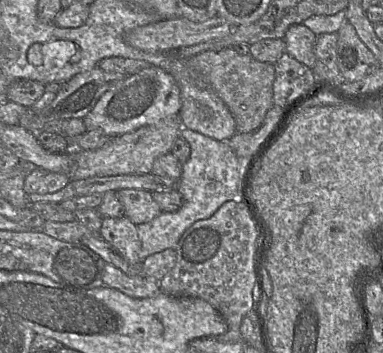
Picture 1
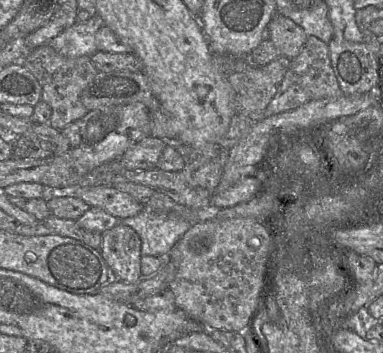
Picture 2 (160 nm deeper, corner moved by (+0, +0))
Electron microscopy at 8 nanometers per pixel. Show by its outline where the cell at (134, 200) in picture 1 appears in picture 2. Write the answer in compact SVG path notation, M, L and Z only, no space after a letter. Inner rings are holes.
M110 185L81 186L76 197L91 208L100 208L119 220L137 216L144 207L129 194Z

